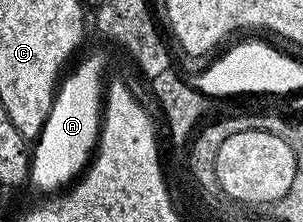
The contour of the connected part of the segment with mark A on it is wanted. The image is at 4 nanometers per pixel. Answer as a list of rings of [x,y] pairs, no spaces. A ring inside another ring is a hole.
[[[91,54],[69,76],[67,74],[58,87],[52,109],[48,114],[48,120],[44,124],[44,130],[34,143],[30,159],[30,185],[33,184],[43,192],[49,192],[45,194],[54,193],[64,187],[63,184],[71,177],[71,179],[74,179],[88,163],[91,149],[96,145],[100,135],[100,121],[103,116],[101,105],[103,84],[101,88],[101,80],[106,64],[107,58],[105,55]]]

